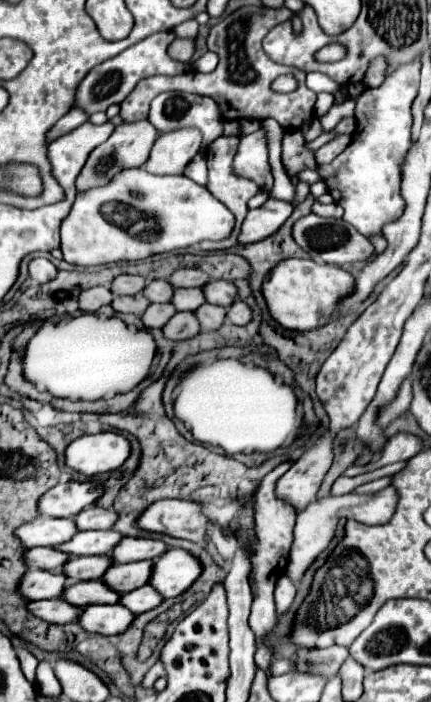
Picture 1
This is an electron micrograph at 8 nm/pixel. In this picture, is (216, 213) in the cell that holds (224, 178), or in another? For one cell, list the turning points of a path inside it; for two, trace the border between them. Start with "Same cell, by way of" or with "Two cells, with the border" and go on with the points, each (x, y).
Two cells, with the border (197, 247), (204, 240), (218, 241), (226, 239), (234, 227), (234, 216), (232, 216), (231, 211), (221, 201), (215, 199), (206, 187)

